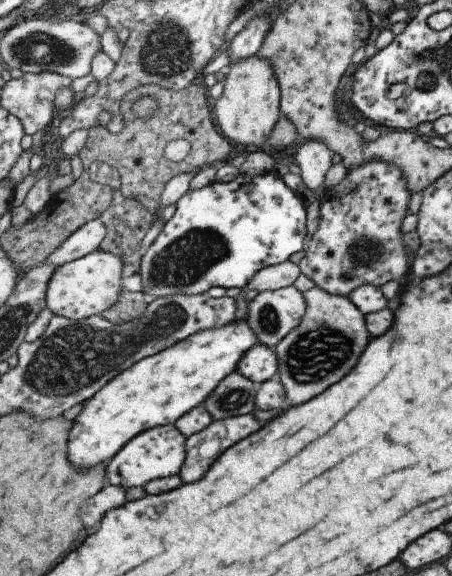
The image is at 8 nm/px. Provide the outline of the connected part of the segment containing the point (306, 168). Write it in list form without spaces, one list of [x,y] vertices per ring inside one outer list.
[[[308,139],[297,148],[295,160],[300,168],[300,175],[306,187],[310,191],[320,191],[322,196],[325,190],[321,186],[323,185],[324,174],[326,174],[326,170],[332,164],[332,152],[320,139]]]

